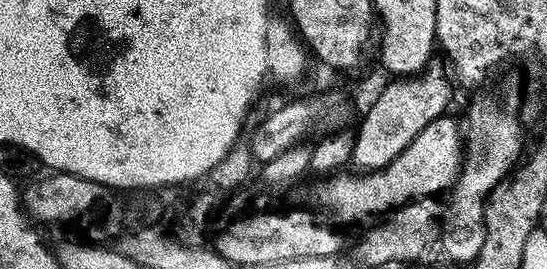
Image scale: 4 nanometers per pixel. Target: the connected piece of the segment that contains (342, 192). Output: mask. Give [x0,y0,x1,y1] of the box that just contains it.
[311,114,463,220]

